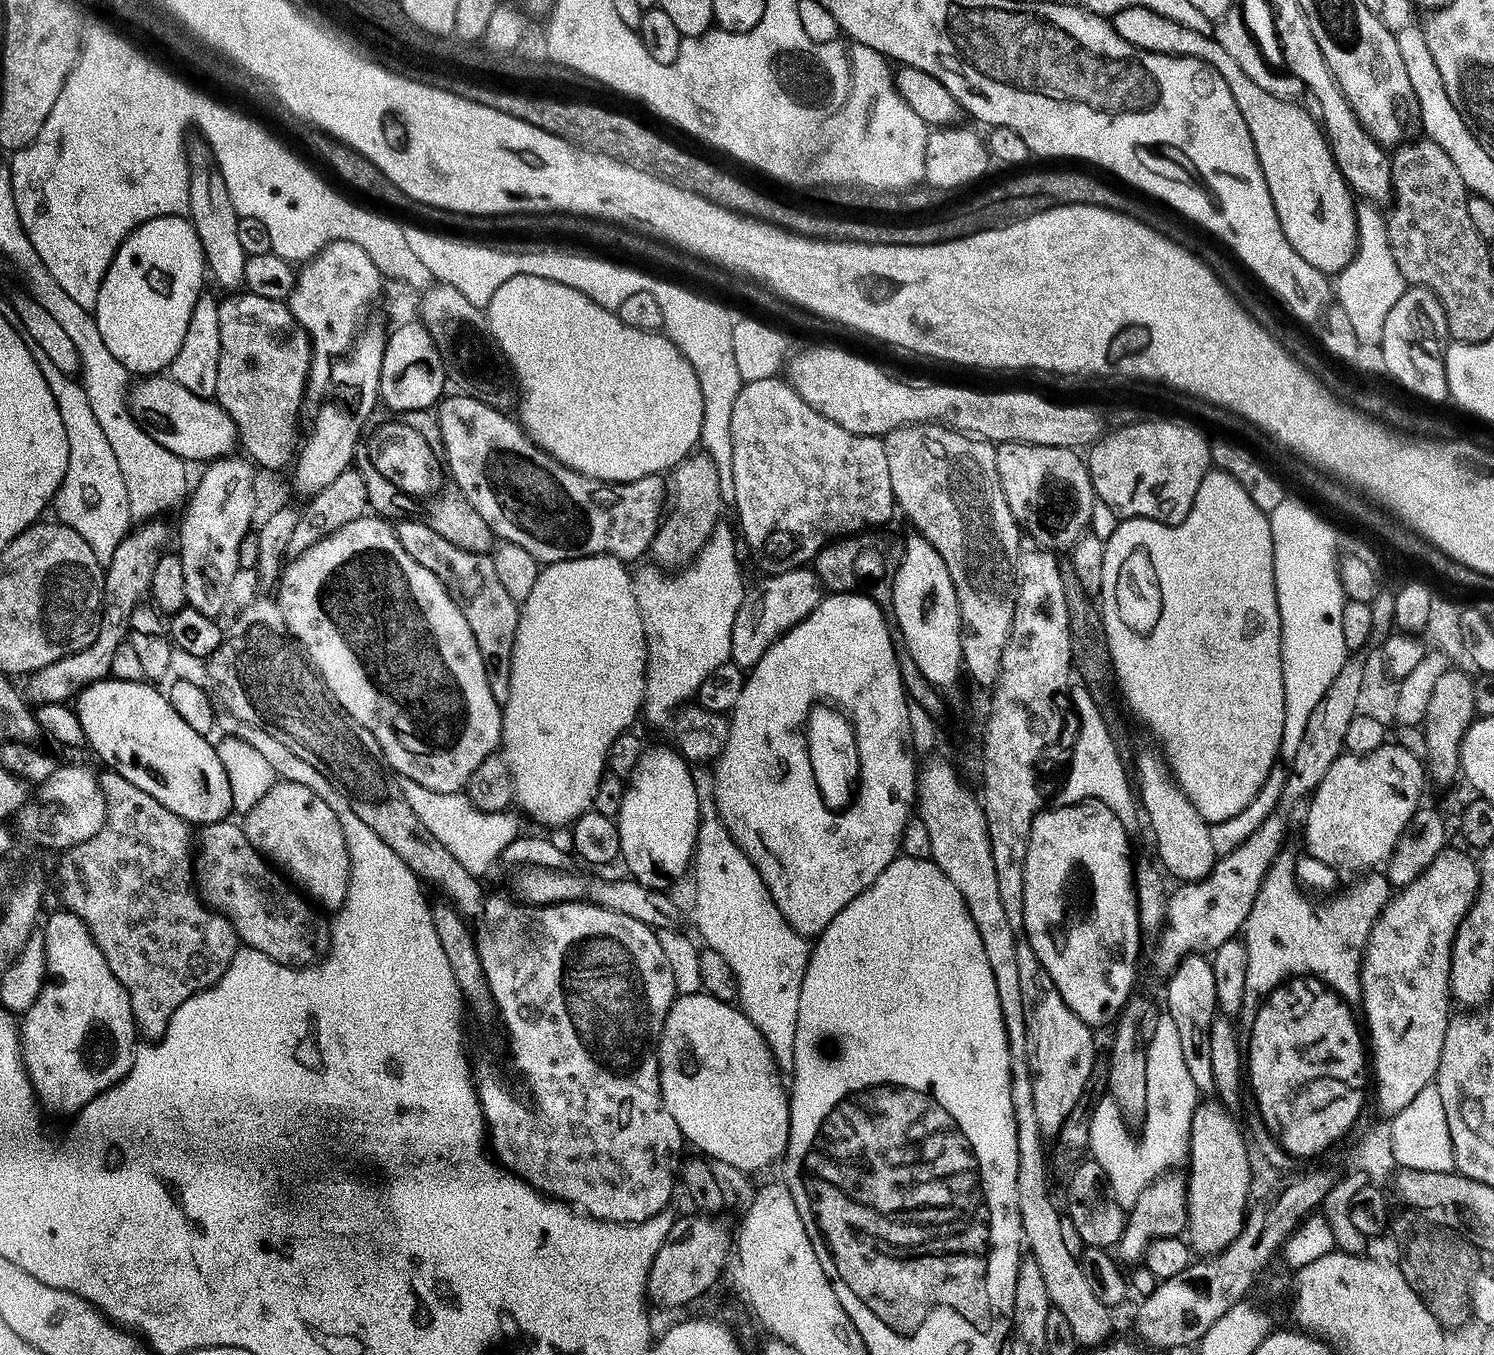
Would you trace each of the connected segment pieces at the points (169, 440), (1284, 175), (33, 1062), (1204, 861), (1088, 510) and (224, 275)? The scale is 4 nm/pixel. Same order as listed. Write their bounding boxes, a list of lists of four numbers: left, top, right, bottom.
[[128,374,237,462],[1111,8,1358,274],[19,910,138,1114],[1134,747,1218,882],[995,443,1098,554],[186,143,249,290]]

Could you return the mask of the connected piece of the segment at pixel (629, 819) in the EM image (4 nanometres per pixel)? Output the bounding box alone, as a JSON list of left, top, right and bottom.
[616,748,702,889]

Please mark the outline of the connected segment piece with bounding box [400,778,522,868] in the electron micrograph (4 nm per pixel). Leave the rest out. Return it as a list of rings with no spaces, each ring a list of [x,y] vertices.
[[[402,778],[400,788],[410,810],[417,814],[426,830],[430,830],[430,834],[434,834],[434,838],[438,838],[438,842],[442,842],[442,846],[446,846],[446,850],[450,850],[450,854],[454,854],[454,858],[463,864],[481,864],[488,868],[495,860],[499,861],[506,846],[510,846],[510,842],[521,835],[521,817],[515,811],[483,812],[473,806],[463,791],[442,794],[438,790],[426,790],[426,786],[418,786],[413,779]]]

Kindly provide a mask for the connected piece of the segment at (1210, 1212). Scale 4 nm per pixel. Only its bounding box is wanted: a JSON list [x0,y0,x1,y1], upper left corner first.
[1186,1101,1252,1256]

